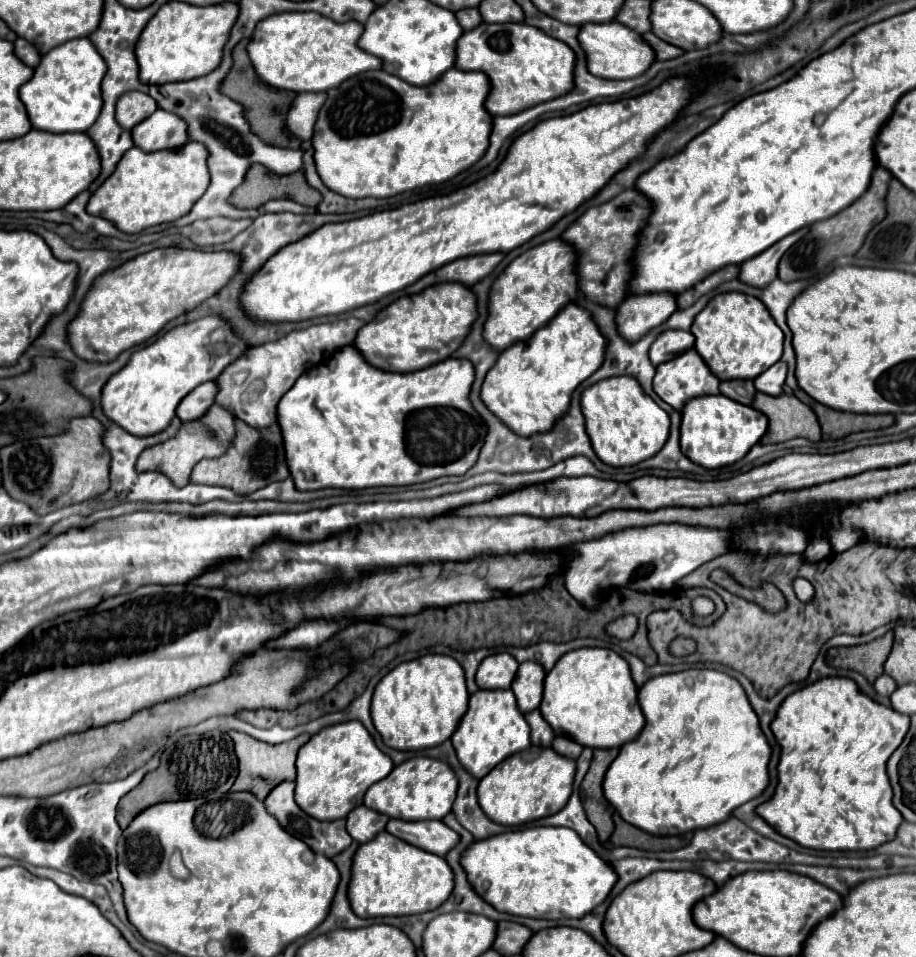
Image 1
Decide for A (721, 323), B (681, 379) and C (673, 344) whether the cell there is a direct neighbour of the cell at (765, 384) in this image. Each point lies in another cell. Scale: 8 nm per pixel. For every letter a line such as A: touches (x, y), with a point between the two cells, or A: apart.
A: touches (767, 368)
B: apart
C: apart

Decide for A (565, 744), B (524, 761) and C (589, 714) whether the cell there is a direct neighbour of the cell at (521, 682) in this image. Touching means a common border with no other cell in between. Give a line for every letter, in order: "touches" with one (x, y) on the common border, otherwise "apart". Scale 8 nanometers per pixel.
A: apart
B: apart
C: touches (542, 690)

